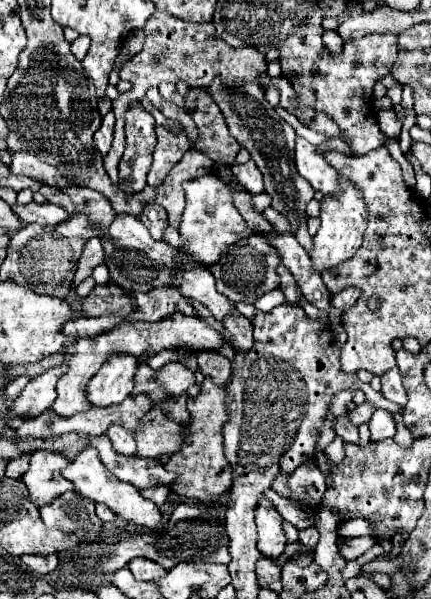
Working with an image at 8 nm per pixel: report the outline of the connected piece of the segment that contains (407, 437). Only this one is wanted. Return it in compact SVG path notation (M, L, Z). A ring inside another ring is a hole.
M394 413L394 418L396 419L397 431L393 439L402 447L411 447L414 438L411 435L411 432L405 427L402 415L399 413Z

